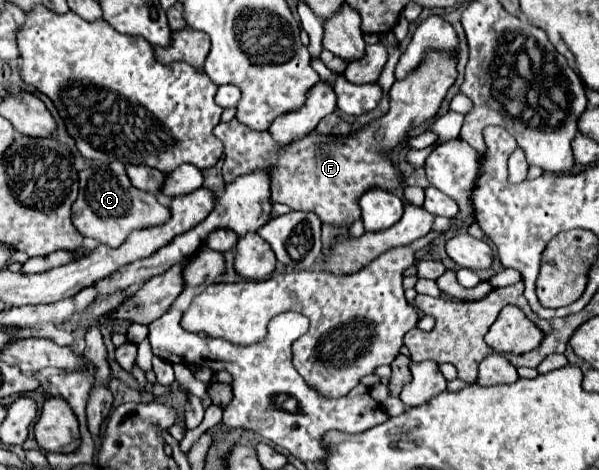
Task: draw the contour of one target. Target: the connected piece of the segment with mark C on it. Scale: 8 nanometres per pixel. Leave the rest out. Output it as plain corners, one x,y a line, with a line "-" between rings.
100,163
84,169
80,173
78,201
72,205
74,227
84,237
94,237
110,247
120,247
132,229
144,229
144,227
166,223
170,211
154,195
160,193
160,185
164,183
164,179
166,179
164,173
148,165
128,165
124,171
122,163

